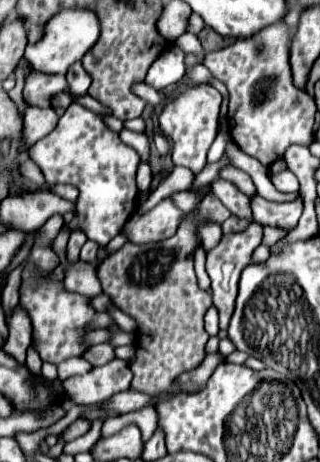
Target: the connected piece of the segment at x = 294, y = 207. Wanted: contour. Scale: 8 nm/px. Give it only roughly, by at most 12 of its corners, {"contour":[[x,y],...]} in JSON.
{"contour":[[255,195],[255,223],[291,231],[299,223],[301,197],[273,203]]}

